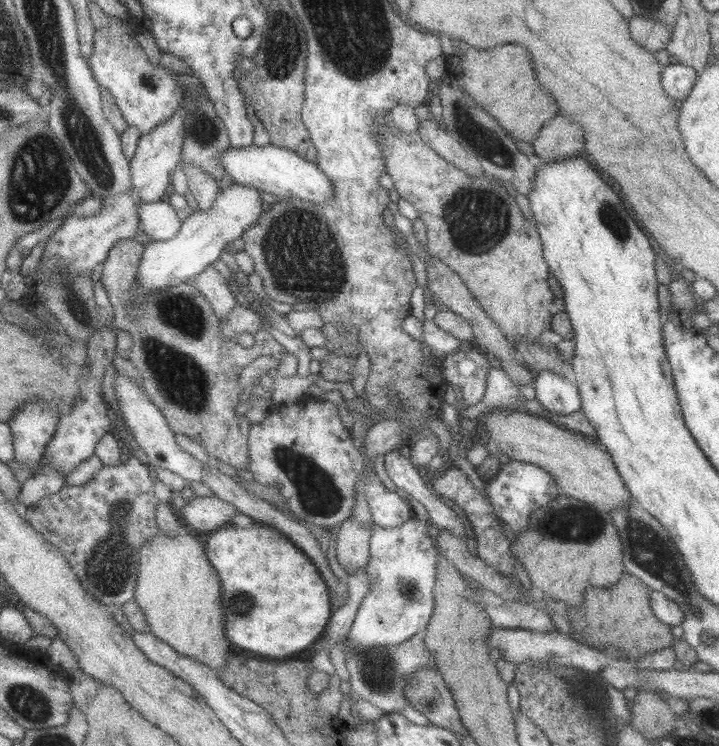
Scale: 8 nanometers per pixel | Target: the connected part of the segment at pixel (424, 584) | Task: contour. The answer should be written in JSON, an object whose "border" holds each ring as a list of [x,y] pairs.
{"border":[[[417,517],[405,526],[386,529],[375,525],[375,536],[371,542],[372,560],[365,569],[373,578],[373,589],[365,598],[359,610],[354,628],[349,634],[353,646],[362,652],[371,652],[374,648],[394,647],[404,643],[420,632],[426,632],[437,610],[436,589],[439,581],[440,547],[438,540],[430,535],[430,524]]]}

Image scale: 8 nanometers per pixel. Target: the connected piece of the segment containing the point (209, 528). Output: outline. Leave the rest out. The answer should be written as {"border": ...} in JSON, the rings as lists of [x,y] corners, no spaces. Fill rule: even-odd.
{"border":[[[216,494],[195,496],[180,512],[186,524],[204,538],[224,526],[234,525],[233,522],[238,514],[241,514],[241,510],[235,504]]]}

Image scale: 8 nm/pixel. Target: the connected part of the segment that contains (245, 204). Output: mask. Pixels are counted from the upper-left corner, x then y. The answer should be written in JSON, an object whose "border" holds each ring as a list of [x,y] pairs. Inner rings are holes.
{"border":[[[234,184],[224,189],[215,207],[208,211],[199,211],[188,216],[177,238],[170,241],[149,243],[140,266],[140,293],[150,295],[166,289],[176,289],[179,285],[191,283],[198,274],[203,274],[212,262],[222,260],[222,254],[228,244],[244,239],[244,235],[264,216],[262,190],[253,186]]]}

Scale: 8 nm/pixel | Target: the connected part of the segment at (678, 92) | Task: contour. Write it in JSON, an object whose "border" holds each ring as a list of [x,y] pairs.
{"border":[[[670,63],[661,74],[661,83],[668,96],[683,101],[697,81],[698,73],[695,68]]]}

